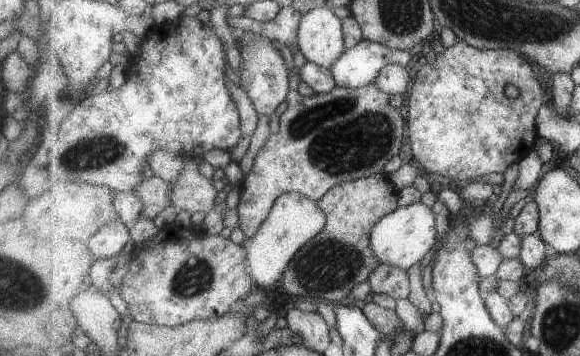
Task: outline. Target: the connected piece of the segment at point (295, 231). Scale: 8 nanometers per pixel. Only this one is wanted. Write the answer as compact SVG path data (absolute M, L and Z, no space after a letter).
M288 192L281 195L266 221L260 225L260 231L252 239L246 239L243 243L246 249L248 271L257 288L278 286L286 267L296 257L298 250L318 233L322 233L326 223L327 215L318 202L308 199L301 193Z

